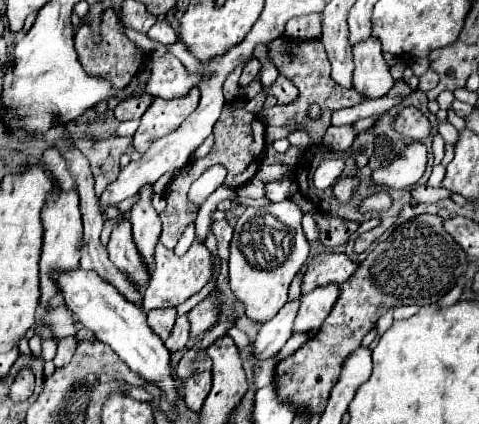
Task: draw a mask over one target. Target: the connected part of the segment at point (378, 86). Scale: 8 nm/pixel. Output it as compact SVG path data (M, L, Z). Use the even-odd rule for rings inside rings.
M366 38L352 46L354 80L352 86L366 98L382 98L394 84L388 64L382 58L382 46L376 38Z

